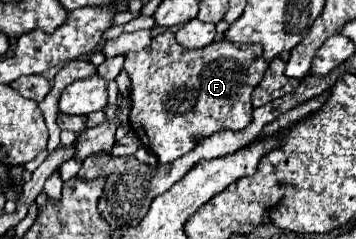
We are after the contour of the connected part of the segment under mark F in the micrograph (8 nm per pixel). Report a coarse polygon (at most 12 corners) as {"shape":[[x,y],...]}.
{"shape":[[258,44],[128,52],[130,126],[160,164],[252,122]]}

